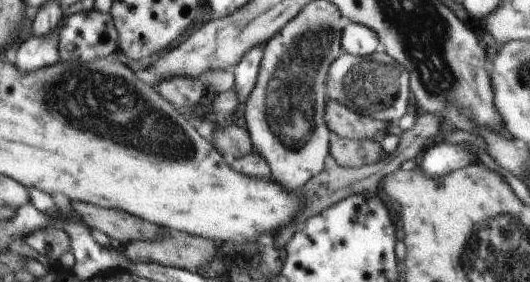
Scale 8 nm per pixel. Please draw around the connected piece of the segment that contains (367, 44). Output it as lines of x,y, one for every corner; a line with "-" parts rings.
350,23
341,31
340,46
343,54
364,58
372,55
379,44
379,38
372,29

